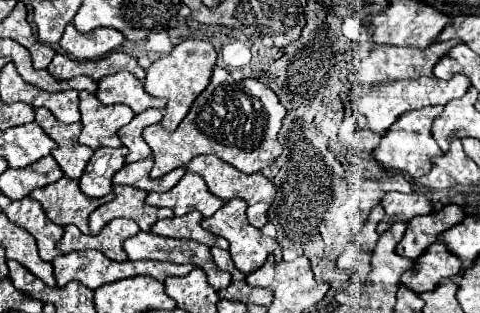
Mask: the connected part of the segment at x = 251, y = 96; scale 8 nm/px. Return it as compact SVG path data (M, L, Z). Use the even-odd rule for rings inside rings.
M215 66L209 86L193 102L189 114L183 118L183 122L179 124L179 128L175 132L167 132L161 124L153 124L143 130L143 140L153 150L153 160L155 160L151 178L159 178L179 166L187 166L191 162L191 158L195 158L199 154L215 154L245 174L261 172L263 168L271 166L271 162L275 162L275 158L279 158L279 154L281 154L281 144L277 140L277 132L281 128L283 116L285 116L285 108L281 106L279 98L275 96L275 92L271 88L267 88L259 80L239 80L237 82L231 78L231 74L225 68Z

